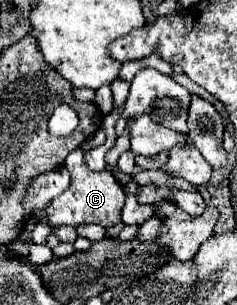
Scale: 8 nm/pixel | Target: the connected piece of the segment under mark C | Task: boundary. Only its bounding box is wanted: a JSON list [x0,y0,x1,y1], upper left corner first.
[31,149,125,245]

